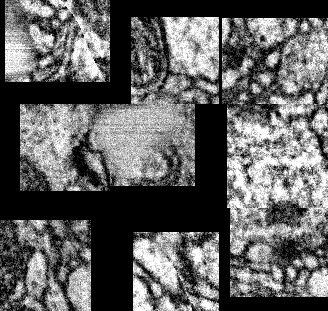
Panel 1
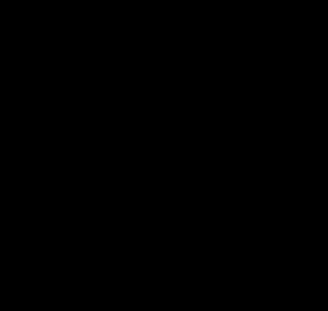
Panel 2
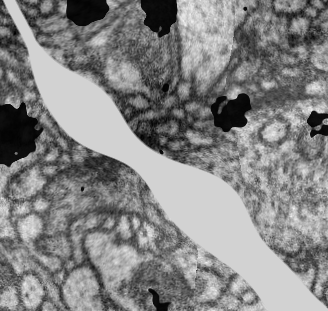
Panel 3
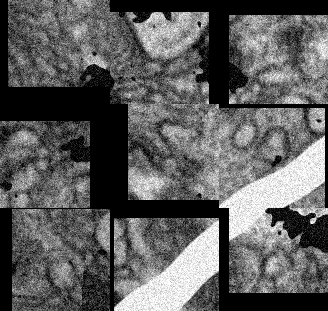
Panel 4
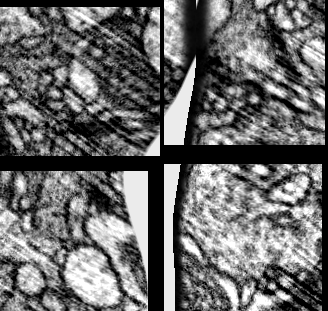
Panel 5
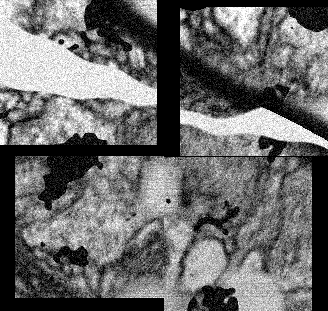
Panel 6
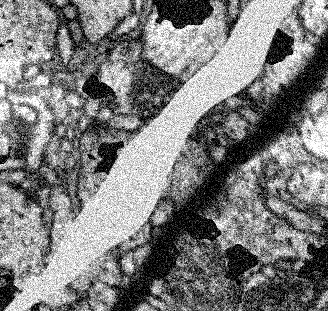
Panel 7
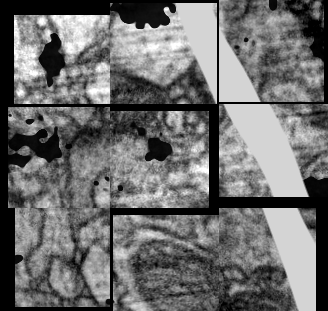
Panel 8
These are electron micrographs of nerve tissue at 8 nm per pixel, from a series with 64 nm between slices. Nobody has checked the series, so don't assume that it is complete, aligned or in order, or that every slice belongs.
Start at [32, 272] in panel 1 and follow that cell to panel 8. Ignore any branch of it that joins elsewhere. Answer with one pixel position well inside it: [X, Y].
[65, 277]

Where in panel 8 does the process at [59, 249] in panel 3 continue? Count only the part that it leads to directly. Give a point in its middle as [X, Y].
[137, 168]

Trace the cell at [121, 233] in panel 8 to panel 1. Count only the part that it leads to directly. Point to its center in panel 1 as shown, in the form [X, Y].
[80, 227]

